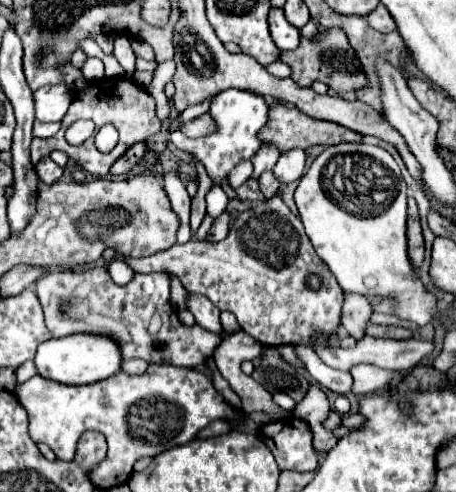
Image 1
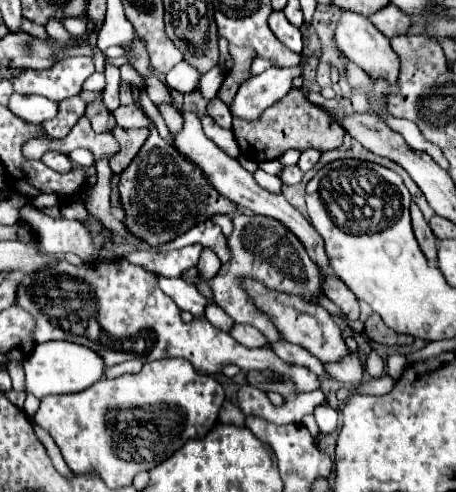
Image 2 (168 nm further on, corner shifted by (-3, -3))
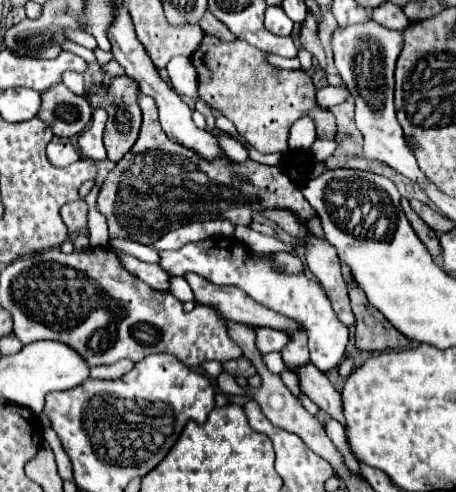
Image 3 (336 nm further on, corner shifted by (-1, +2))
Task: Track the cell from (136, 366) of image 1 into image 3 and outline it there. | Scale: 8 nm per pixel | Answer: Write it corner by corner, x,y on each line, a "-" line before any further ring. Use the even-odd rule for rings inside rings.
122,359
122,361
112,363
112,365
92,367
92,369
90,369
90,377
92,377
92,379
118,379
118,377
126,375
132,367
134,367
134,363
132,363
132,361

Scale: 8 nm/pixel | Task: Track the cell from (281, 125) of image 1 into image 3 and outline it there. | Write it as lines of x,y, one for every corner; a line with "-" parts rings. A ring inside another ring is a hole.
204,35
190,59
198,73
200,99
228,117
240,135
260,153
282,153
290,125
302,115
310,115
316,121
318,137
332,137
338,129
334,115
318,109
314,83
304,71
272,67
268,53
246,41
220,41
214,35

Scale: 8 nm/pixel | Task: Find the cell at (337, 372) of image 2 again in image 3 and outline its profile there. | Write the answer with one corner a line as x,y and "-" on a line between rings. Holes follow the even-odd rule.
214,237
214,239
186,243
174,251
160,251
160,257
162,257
160,265
170,275
184,275
184,273
192,271
200,277
206,277
208,281
212,281
216,285
240,287
260,305
264,305
272,311
278,311
290,319
300,321
308,331
310,359
322,373
336,369
340,365
340,361
344,359
344,351
348,345
348,327
344,327
336,319
336,313
334,313
324,289
320,287
320,283
316,279
306,277
304,273
300,273
300,275
282,273
282,271
278,271
278,267
272,263
272,259
268,255
254,259
252,251
246,249
236,237

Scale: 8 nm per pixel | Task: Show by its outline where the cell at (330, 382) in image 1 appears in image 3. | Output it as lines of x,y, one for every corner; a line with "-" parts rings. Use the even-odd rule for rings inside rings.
252,327
256,333
256,347
260,353
272,353
284,349
288,343
288,337
276,329
264,329
264,327

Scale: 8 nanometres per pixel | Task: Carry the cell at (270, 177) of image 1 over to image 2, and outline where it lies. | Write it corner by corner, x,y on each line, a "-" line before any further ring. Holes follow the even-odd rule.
290,166
290,168
284,168
280,174
278,174
278,178
284,182
284,184
296,184
296,182
300,182
302,180
302,172
300,172
300,168
296,168
296,166

